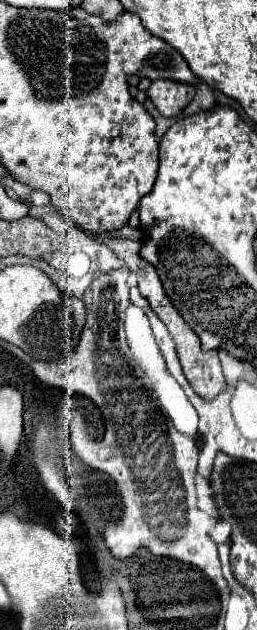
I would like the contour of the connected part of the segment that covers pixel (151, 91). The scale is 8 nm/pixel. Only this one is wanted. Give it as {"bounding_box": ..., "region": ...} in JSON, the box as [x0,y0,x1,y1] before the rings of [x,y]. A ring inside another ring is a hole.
{"bounding_box":[147,81,195,117],"region":[[[153,81],[147,89],[149,101],[163,117],[177,117],[193,99],[195,87],[177,81]]]}

